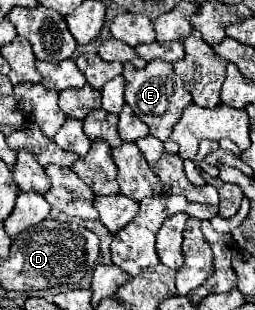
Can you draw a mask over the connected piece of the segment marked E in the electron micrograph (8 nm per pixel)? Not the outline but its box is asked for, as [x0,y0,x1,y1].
[124,59,192,141]

